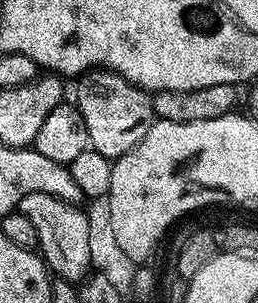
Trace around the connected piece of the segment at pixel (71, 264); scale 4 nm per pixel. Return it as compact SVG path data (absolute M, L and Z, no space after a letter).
M28 192L18 202L17 213L28 216L38 233L38 250L47 267L66 282L79 283L91 273L90 222L81 205L65 202L48 192Z

